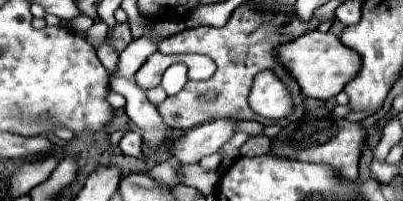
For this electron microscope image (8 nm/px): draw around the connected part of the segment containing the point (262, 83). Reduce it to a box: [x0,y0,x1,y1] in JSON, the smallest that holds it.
[248,73,294,119]

